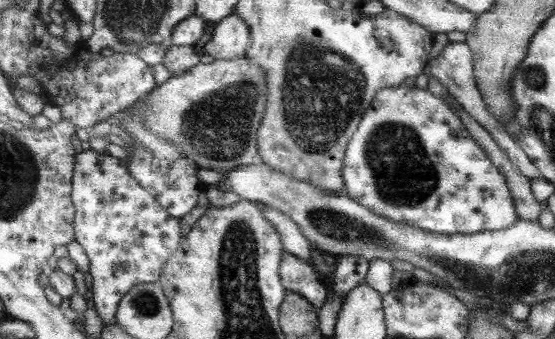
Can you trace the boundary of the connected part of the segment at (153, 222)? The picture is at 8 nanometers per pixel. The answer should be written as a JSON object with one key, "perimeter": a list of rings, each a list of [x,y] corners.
{"perimeter":[[[88,149],[82,150],[76,155],[76,172],[74,173],[74,190],[72,198],[76,206],[76,237],[75,240],[85,249],[86,255],[90,261],[90,274],[93,277],[93,301],[94,307],[98,314],[103,318],[105,323],[118,323],[117,312],[120,308],[120,301],[125,297],[126,293],[131,291],[132,287],[139,284],[155,283],[160,281],[164,267],[171,259],[172,255],[181,247],[185,236],[182,231],[182,221],[179,218],[173,217],[164,205],[144,186],[137,181],[136,177],[130,172],[130,169],[123,163],[122,160],[112,157],[109,154],[97,153],[97,151]]]}

